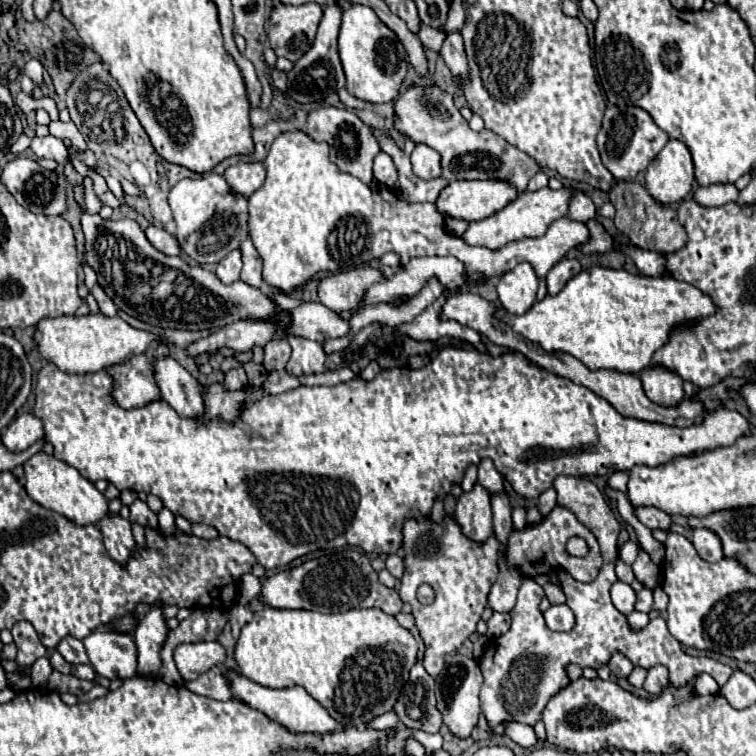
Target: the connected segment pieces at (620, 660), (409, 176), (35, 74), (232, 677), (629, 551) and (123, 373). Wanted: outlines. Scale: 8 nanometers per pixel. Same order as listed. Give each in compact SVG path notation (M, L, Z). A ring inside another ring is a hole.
M615 651L611 655L611 661L609 661L609 669L617 675L617 677L627 677L633 669L633 663L621 653L621 651Z
M369 127L369 129L373 133L373 137L379 141L381 151L393 159L393 163L399 171L399 181L397 181L395 189L401 195L401 199L411 201L411 203L423 203L423 201L435 203L439 193L449 185L449 181L445 177L435 177L435 179L417 177L411 169L409 157L397 147L393 137L383 129L375 129L375 127Z
M29 59L29 61L25 61L23 73L29 75L29 77L33 79L35 85L41 85L41 83L43 83L43 65L41 65L37 59Z
M225 673L225 677L229 679L235 699L249 703L249 707L265 713L269 719L281 723L283 727L287 727L293 733L321 733L323 735L323 733L331 733L337 729L337 721L329 715L329 711L321 703L317 703L313 697L309 697L309 693L303 687L269 689L269 687L263 687L259 683L245 679L239 673Z
M627 541L623 547L621 547L621 551L619 551L619 557L625 561L625 563L633 563L635 561L635 557L637 557L637 553L639 553L639 545L635 543L635 541Z
M161 345L151 351L151 355L135 355L127 363L109 367L109 373L113 375L117 387L113 391L115 401L125 407L141 407L153 399L159 399L157 383L153 383L153 367L149 367L149 359L155 359L157 355L167 355L167 345Z

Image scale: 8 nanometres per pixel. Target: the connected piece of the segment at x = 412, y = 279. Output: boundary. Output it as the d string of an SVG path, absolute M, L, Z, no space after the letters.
M415 257L415 259L411 259L407 265L401 265L401 269L399 269L397 273L393 273L391 277L385 277L383 281L373 283L373 285L365 291L365 295L363 295L363 299L361 299L361 303L359 303L357 309L339 311L337 315L347 321L347 319L351 319L355 313L359 313L359 311L365 309L365 307L379 305L379 303L395 303L395 301L401 301L401 299L411 299L411 297L415 297L431 279L437 279L437 281L443 285L445 291L457 291L457 289L461 289L461 287L465 285L467 273L465 273L463 263L461 263L459 259L455 259L455 257Z

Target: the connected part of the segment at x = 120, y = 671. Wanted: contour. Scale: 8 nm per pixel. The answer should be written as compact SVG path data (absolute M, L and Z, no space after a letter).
M97 629L83 639L93 669L107 679L129 679L135 675L137 649L127 633Z

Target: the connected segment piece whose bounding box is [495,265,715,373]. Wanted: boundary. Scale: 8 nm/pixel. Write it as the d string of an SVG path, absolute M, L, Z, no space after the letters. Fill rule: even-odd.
M597 265L571 277L557 295L535 301L527 313L515 315L497 305L495 317L549 353L569 353L591 369L637 373L651 363L655 349L665 343L675 325L697 321L713 311L711 299L685 281L665 275L631 275L623 269L615 271Z

